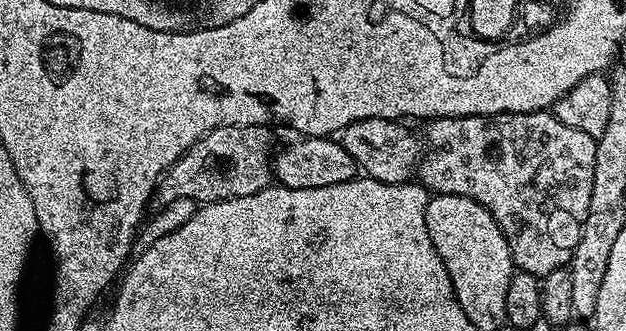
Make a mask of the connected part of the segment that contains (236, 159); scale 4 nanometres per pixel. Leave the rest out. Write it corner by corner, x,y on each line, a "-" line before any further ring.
222,125
210,129
175,160
155,187
154,200
171,205
184,197
194,203
237,199
266,189
273,181
272,130
265,125

